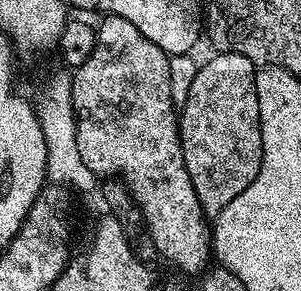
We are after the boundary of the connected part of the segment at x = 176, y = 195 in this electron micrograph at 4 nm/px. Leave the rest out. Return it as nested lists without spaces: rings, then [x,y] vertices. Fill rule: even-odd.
[[[105,16],[101,25],[95,26],[96,42],[92,48],[92,54],[85,61],[75,66],[74,72],[71,74],[72,79],[72,106],[74,107],[74,115],[76,116],[76,138],[78,139],[78,152],[82,155],[82,163],[86,167],[90,167],[90,171],[95,173],[100,179],[116,179],[123,181],[127,185],[128,190],[132,192],[132,198],[138,203],[138,207],[144,216],[144,224],[147,231],[153,237],[157,251],[161,258],[166,259],[172,265],[177,265],[180,269],[185,269],[188,273],[199,274],[201,271],[209,268],[208,256],[213,256],[212,234],[210,232],[210,221],[206,216],[203,207],[200,205],[200,197],[196,194],[194,183],[190,179],[190,171],[186,171],[186,159],[182,151],[182,143],[180,142],[180,123],[178,120],[177,110],[171,97],[171,79],[169,77],[169,54],[162,51],[162,47],[158,47],[154,43],[150,43],[150,39],[146,39],[146,35],[142,35],[142,31],[138,31],[138,27],[134,27],[134,23],[130,23],[130,19],[122,19],[121,17]]]

